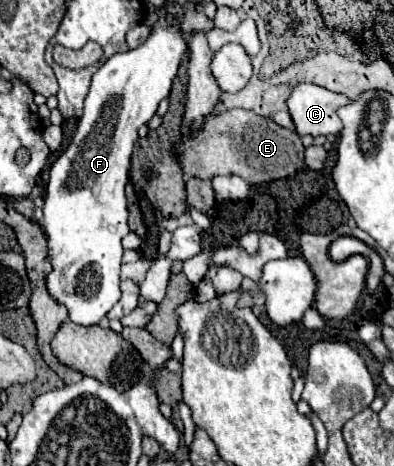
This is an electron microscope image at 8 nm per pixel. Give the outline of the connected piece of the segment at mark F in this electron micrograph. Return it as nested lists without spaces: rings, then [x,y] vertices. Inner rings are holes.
[[[162,19],[152,27],[152,35],[138,49],[112,55],[92,77],[90,93],[84,101],[84,115],[78,123],[72,143],[56,159],[50,169],[50,181],[46,189],[44,221],[42,227],[48,235],[48,257],[52,271],[46,275],[50,295],[64,303],[70,321],[76,325],[96,325],[120,299],[120,263],[122,263],[122,237],[128,235],[128,207],[126,207],[126,181],[130,169],[130,157],[134,143],[138,141],[138,129],[150,121],[158,103],[170,95],[172,79],[178,73],[186,41],[178,29],[180,19]]]

